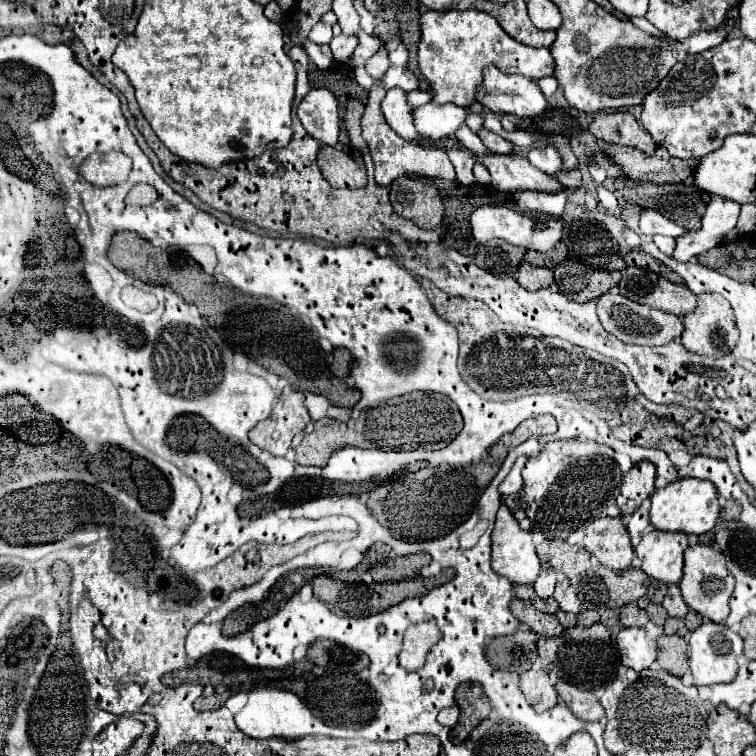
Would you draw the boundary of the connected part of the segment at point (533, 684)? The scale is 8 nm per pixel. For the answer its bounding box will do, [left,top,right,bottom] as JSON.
[519,669,557,713]

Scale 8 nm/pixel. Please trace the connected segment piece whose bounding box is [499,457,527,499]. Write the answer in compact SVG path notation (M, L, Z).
M519 457L515 461L511 473L507 475L507 479L499 485L499 493L501 493L503 499L509 497L509 495L513 495L513 493L519 493L521 491L521 485L523 485L523 481L521 481L521 469L523 469L525 461L527 461L527 457Z

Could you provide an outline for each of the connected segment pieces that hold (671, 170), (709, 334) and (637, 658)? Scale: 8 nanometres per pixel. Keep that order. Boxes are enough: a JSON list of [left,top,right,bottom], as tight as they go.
[[609,145,699,183],[681,293,739,357],[617,627,657,673]]

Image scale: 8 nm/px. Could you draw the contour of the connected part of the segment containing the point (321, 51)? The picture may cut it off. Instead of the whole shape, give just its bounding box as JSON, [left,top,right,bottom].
[303,39,333,67]

